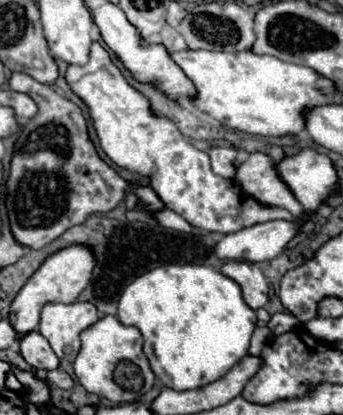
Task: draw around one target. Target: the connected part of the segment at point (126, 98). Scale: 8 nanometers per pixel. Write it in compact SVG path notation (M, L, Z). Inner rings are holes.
M95 42L91 46L87 64L69 66L65 76L73 94L85 102L103 152L119 168L147 176L165 208L183 216L191 226L207 232L233 234L277 218L277 206L263 206L245 194L235 180L217 176L211 170L209 156L181 136L171 120L151 114L149 100L127 84L101 44Z

